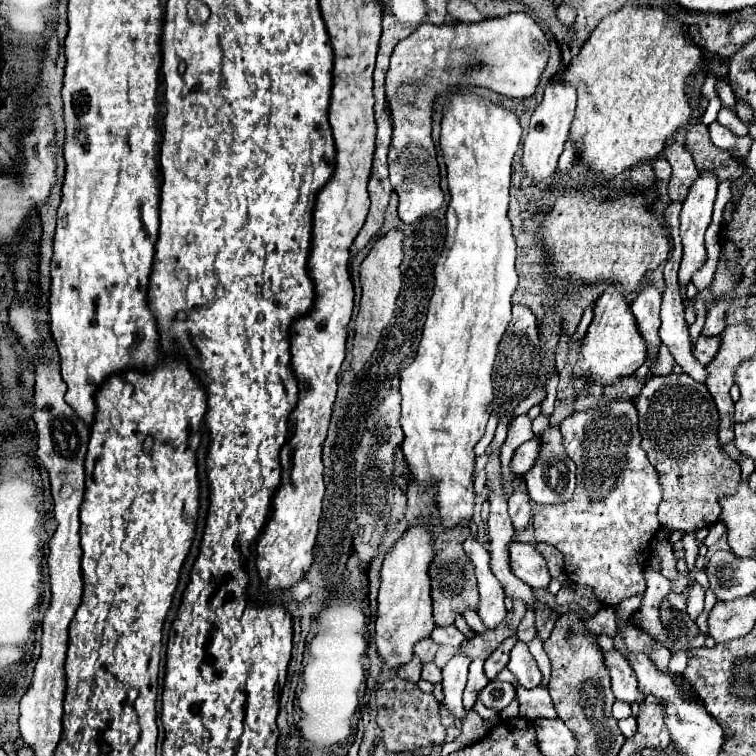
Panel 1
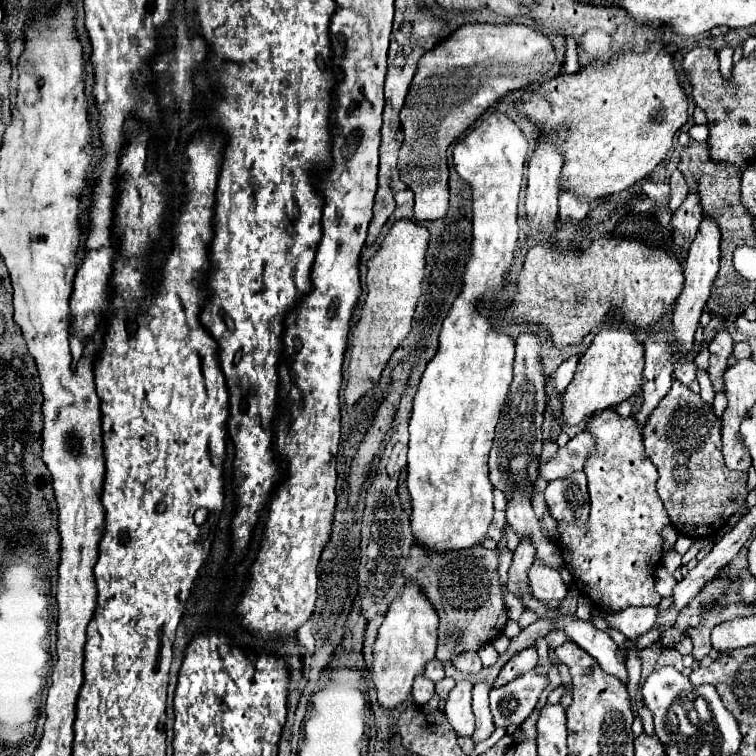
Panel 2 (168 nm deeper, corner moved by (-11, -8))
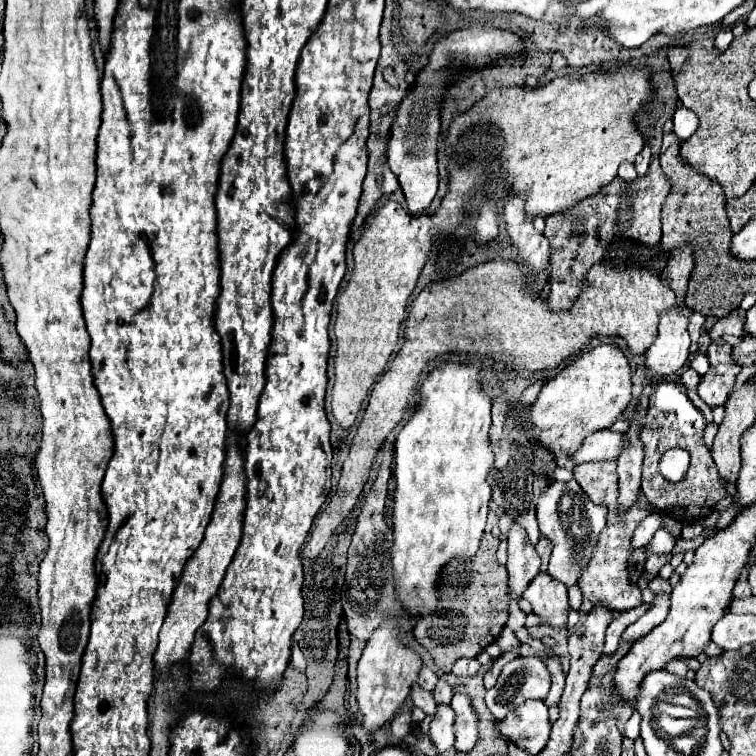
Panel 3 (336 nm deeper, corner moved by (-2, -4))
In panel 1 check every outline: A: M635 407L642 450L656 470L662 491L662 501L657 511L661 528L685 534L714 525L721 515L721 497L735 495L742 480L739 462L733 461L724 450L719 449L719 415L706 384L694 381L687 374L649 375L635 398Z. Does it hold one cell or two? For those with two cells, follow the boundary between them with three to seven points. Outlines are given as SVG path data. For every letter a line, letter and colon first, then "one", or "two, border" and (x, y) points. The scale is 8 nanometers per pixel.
A: one

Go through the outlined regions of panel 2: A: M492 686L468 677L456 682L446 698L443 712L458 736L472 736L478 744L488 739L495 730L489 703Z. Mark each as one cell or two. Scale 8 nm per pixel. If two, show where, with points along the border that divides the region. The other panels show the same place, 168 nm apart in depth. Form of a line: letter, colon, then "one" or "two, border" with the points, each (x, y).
A: two, border (475, 681), (471, 691), (471, 709), (474, 719), (472, 735)

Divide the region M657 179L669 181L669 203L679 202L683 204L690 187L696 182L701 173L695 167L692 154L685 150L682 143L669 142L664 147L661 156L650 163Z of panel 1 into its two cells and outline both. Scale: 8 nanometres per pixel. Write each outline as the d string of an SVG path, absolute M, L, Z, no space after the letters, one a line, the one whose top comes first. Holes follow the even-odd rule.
M669 142L669 145L662 150L661 156L672 167L672 176L667 187L669 203L679 202L683 204L690 187L701 173L695 167L692 154L685 150L682 143Z
M659 156L658 158L652 160L650 164L653 167L653 171L656 174L657 179L669 181L672 176L672 167L668 163L668 161L665 161L664 159L662 159L662 156Z

